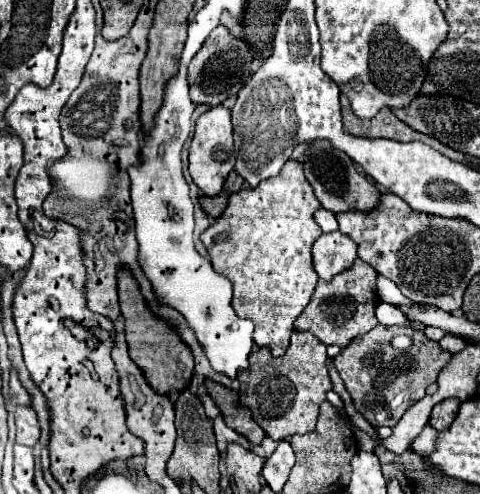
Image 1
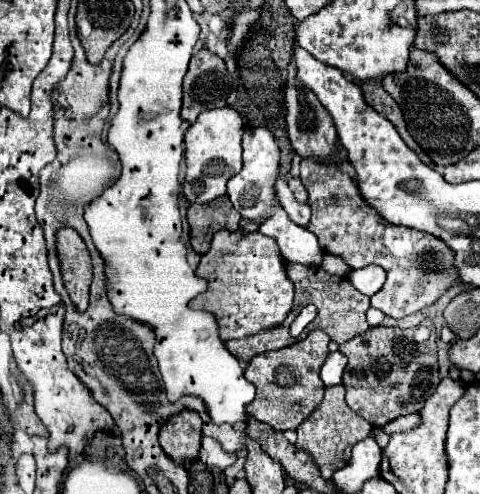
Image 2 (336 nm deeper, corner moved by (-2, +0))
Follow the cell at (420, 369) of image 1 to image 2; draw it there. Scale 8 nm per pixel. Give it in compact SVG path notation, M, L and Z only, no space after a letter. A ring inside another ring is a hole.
M377 326L339 346L339 352L347 356L347 368L343 372L347 406L373 426L387 424L403 414L419 412L441 382L435 328L429 328L431 334L423 342L415 340L415 330L417 328L401 330Z

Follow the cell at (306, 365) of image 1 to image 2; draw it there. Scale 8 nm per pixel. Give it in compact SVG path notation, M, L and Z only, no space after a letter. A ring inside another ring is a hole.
M313 330L307 338L297 340L287 348L253 356L245 370L245 378L257 386L257 396L247 406L247 414L257 418L259 422L271 424L279 432L295 430L303 420L307 420L323 400L325 386L319 378L319 370L329 356L329 342L331 338L327 334Z

